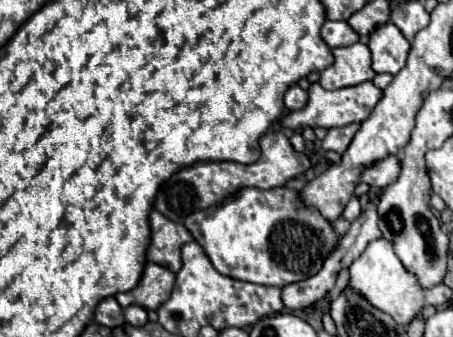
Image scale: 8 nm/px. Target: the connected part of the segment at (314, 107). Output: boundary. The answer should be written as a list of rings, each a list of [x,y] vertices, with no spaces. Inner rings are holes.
[[[365,81],[361,85],[353,85],[353,87],[343,87],[343,89],[335,89],[335,91],[325,91],[319,83],[313,83],[309,87],[309,101],[301,111],[293,111],[283,119],[285,127],[297,129],[297,127],[323,127],[323,129],[331,129],[331,127],[345,127],[349,123],[361,123],[365,121],[373,107],[379,103],[379,99],[383,97],[383,91],[379,87],[373,85],[373,81]]]

